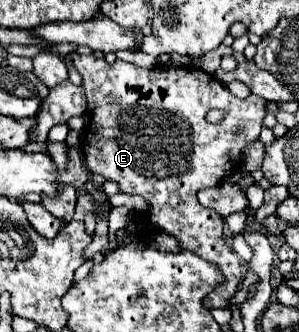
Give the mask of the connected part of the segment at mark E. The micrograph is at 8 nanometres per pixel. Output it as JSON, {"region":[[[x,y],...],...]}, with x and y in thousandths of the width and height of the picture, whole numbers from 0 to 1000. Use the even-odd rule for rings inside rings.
{"region":[[[241,157],[227,169],[247,205],[281,235],[274,265],[294,295],[294,331],[308,331],[308,349],[294,361],[281,422],[274,422],[288,500],[314,524],[334,524],[355,542],[381,542],[401,560],[401,578],[435,590],[475,590],[495,608],[495,633],[482,651],[502,687],[522,687],[582,711],[609,753],[635,753],[689,783],[722,789],[742,807],[742,819],[756,825],[756,849],[716,880],[722,910],[742,910],[783,892],[809,843],[803,777],[749,729],[742,651],[716,633],[676,627],[676,614],[656,602],[656,578],[676,566],[729,560],[742,542],[789,524],[809,506],[816,446],[856,428],[870,410],[876,361],[896,343],[896,325],[890,325],[896,301],[856,283],[836,283],[823,295],[789,295],[749,247],[736,247],[729,235],[716,235],[709,223],[669,205],[522,193],[515,205],[488,211],[455,193],[415,187],[401,175],[361,193],[341,175],[281,169],[261,157]],[[702,331],[742,331],[756,337],[756,349],[736,367],[709,373],[689,361],[689,343]]]}

